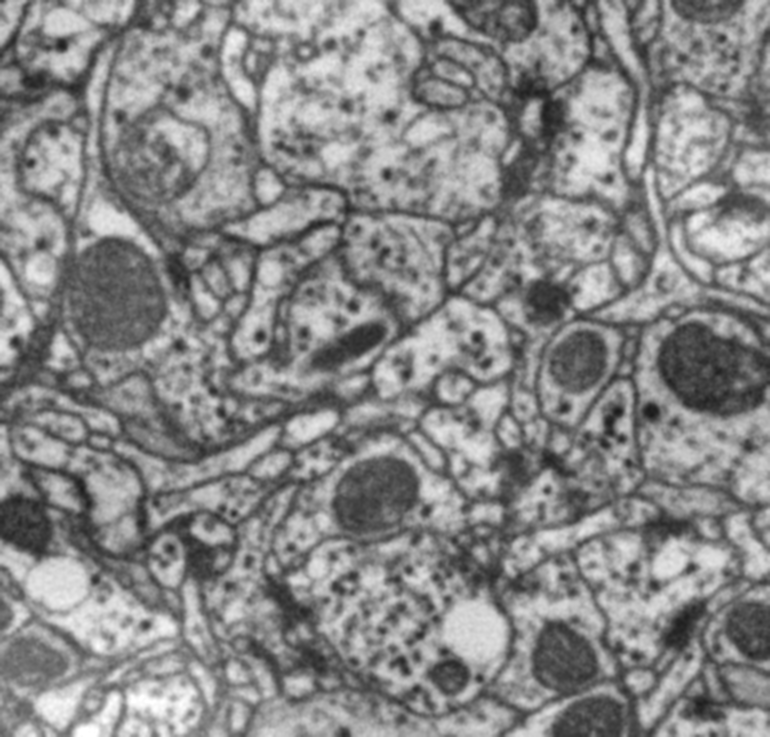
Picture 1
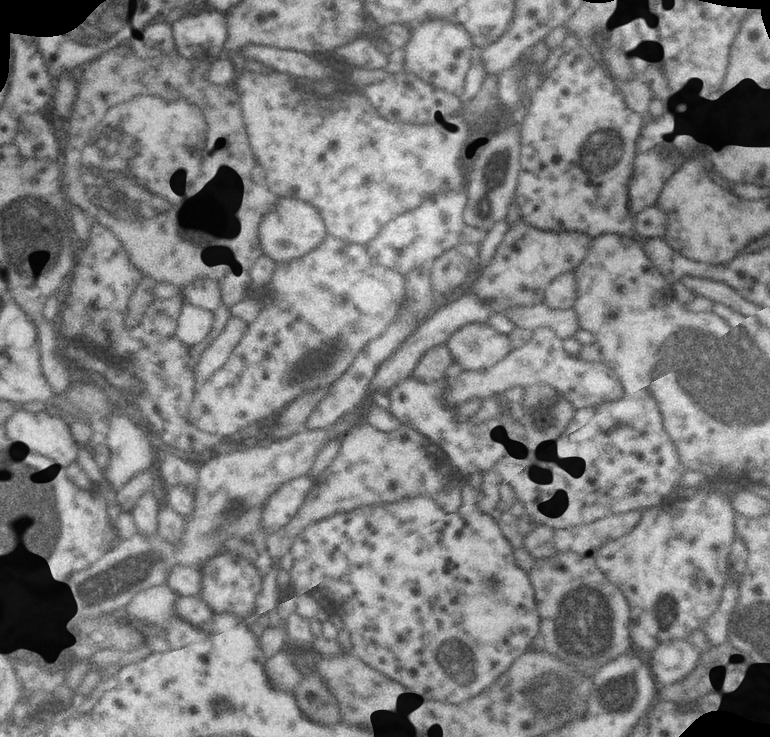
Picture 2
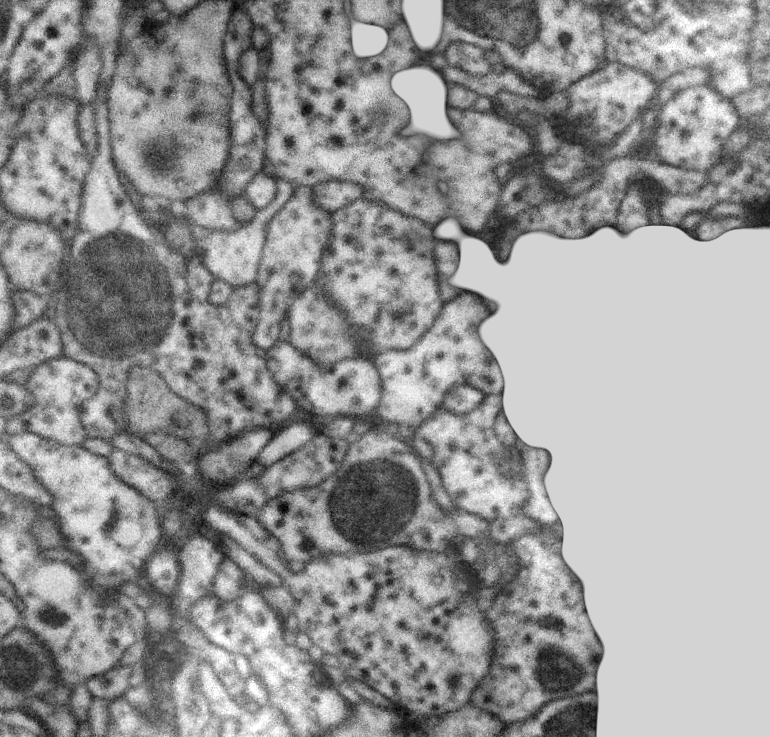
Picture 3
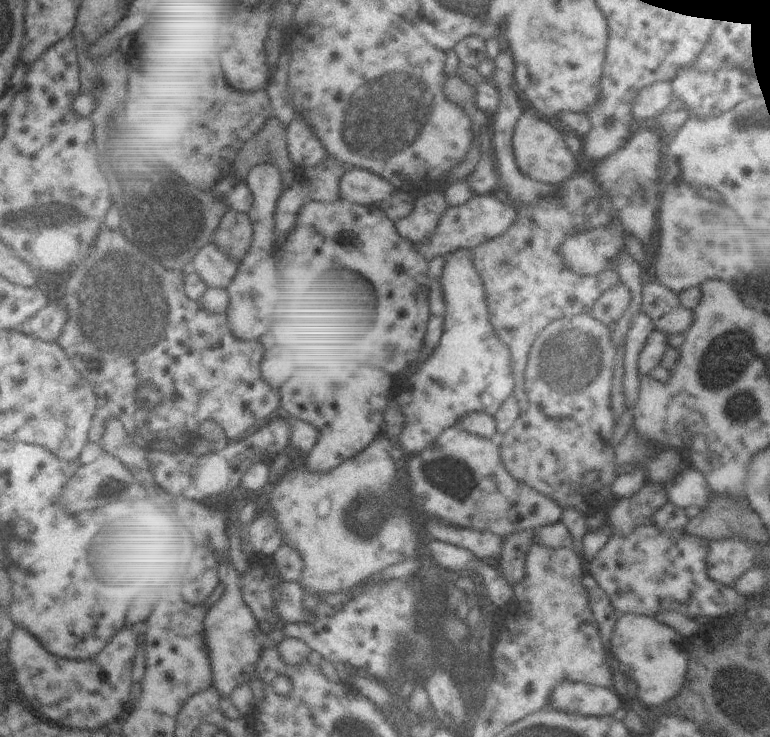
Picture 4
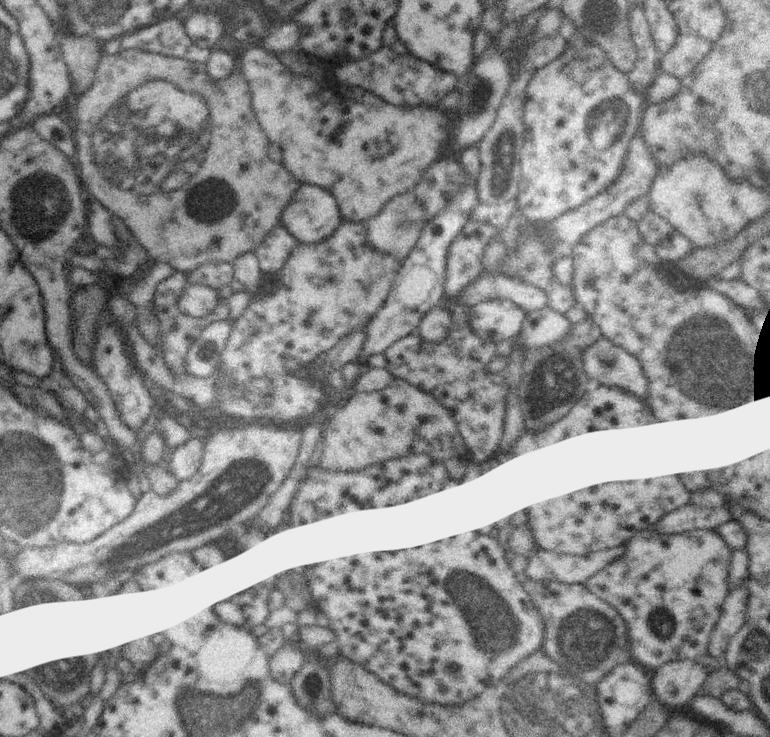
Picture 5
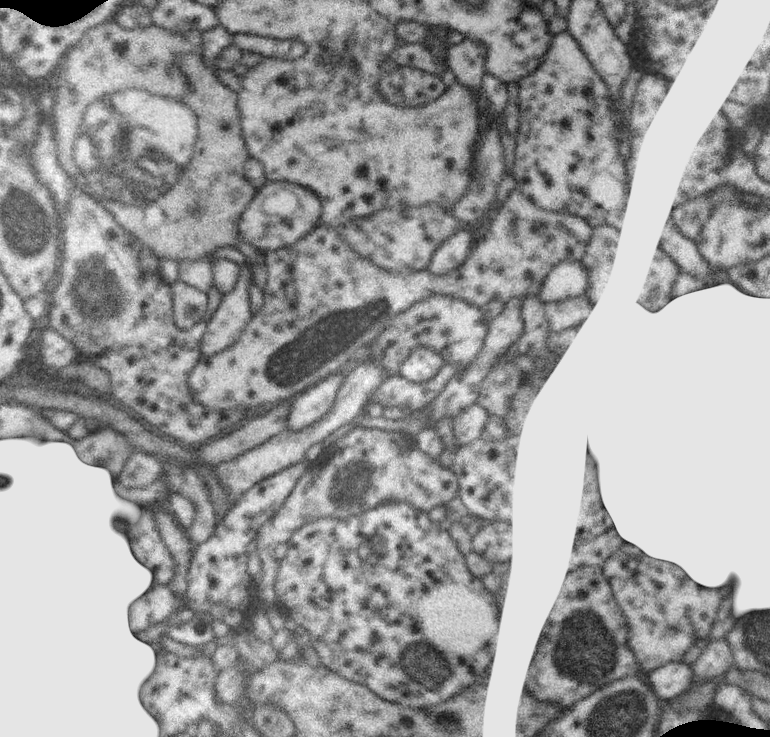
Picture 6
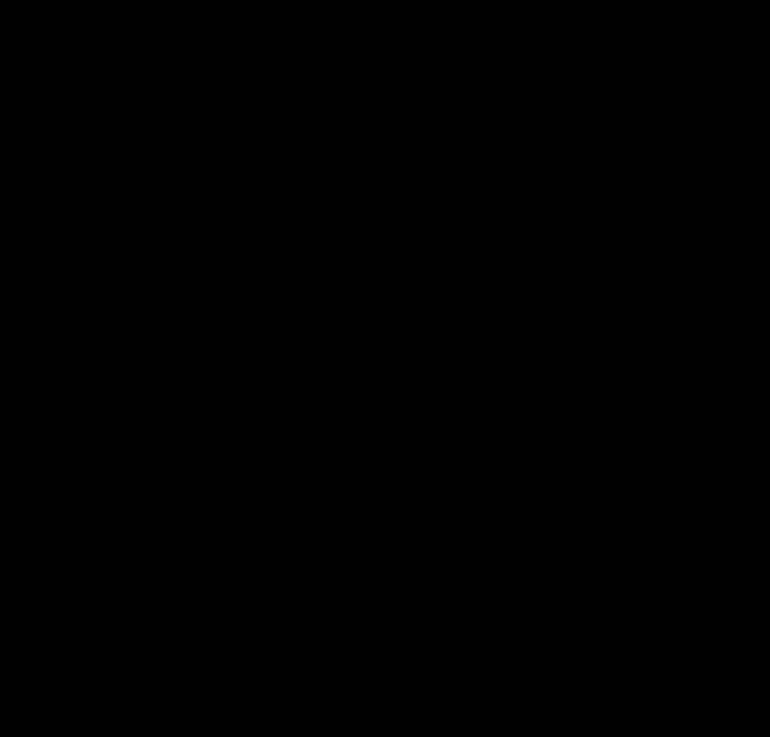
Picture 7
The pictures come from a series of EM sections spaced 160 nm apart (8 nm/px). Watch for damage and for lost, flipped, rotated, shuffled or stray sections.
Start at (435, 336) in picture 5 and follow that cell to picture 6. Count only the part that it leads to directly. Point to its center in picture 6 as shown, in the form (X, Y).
(422, 365)

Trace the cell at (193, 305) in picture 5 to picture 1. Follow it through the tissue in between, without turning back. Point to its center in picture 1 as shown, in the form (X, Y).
(206, 305)

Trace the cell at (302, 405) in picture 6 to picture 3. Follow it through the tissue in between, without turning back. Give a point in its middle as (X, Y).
(292, 437)

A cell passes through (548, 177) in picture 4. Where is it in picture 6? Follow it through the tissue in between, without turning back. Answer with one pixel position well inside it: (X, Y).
(319, 121)

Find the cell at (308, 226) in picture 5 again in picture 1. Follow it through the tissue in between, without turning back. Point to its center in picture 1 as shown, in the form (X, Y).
(299, 208)

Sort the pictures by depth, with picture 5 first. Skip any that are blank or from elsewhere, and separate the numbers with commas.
5, 2, 6, 1, 3, 4

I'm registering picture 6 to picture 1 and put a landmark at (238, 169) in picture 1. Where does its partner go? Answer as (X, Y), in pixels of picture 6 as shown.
(221, 164)

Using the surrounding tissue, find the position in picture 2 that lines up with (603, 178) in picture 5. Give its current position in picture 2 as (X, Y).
(596, 201)

